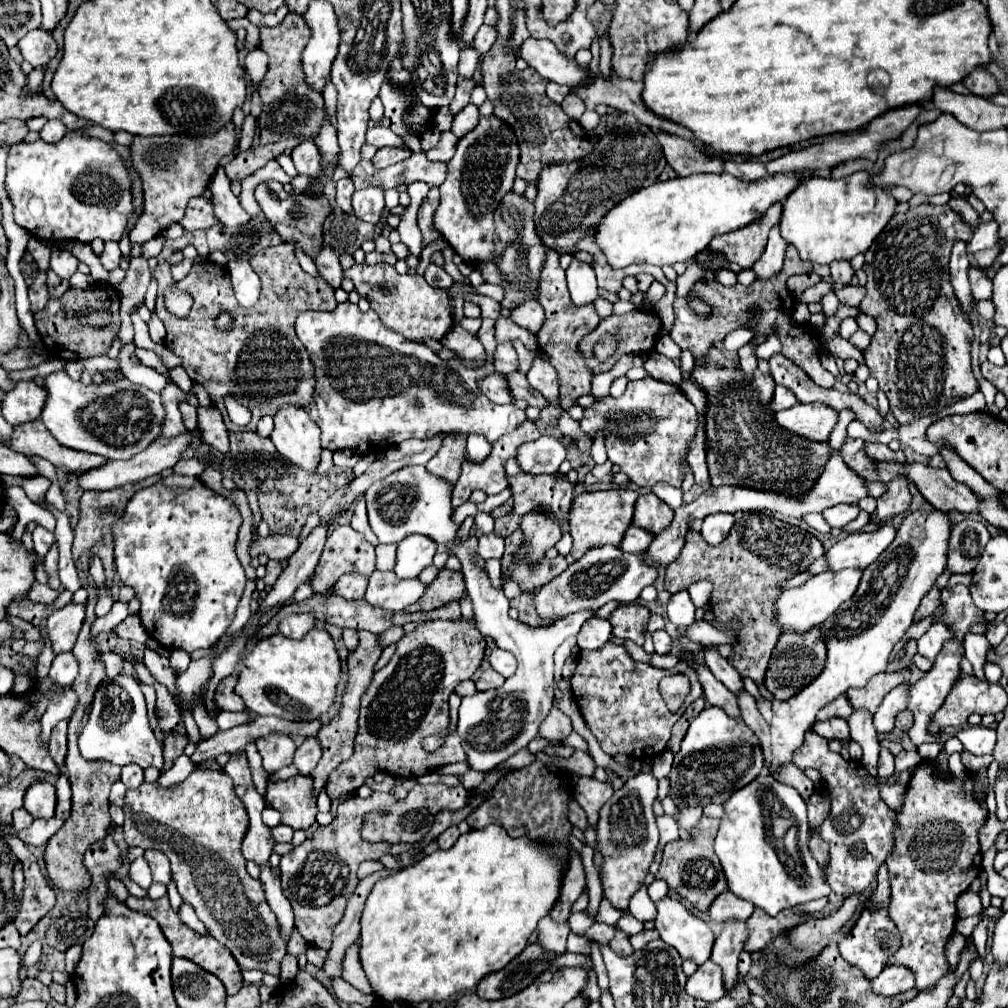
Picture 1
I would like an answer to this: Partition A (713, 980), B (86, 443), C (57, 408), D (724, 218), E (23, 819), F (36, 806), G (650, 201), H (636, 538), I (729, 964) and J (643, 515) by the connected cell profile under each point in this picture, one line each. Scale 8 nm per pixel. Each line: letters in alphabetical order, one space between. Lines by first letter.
A
B C
D G
E
F
H
I
J

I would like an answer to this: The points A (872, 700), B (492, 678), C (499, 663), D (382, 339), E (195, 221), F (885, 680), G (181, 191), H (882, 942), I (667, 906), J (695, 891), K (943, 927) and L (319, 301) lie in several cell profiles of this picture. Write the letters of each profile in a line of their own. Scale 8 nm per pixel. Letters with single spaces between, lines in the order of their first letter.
A F
B
C
D
E
G
H
I
J
K
L

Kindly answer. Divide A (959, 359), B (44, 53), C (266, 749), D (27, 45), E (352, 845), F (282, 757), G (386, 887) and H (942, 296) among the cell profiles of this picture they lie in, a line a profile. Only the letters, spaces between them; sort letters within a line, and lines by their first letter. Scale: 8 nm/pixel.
A H
B D
C F
E
G

